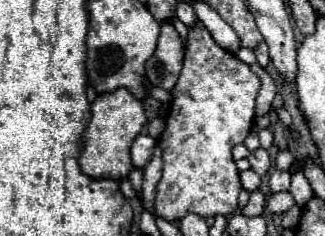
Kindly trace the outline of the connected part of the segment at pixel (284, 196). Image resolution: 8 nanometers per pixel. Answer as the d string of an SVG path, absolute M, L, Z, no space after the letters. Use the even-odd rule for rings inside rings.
M284 191L284 193L274 193L268 201L268 211L270 213L286 213L290 207L294 205L294 197L292 193Z

